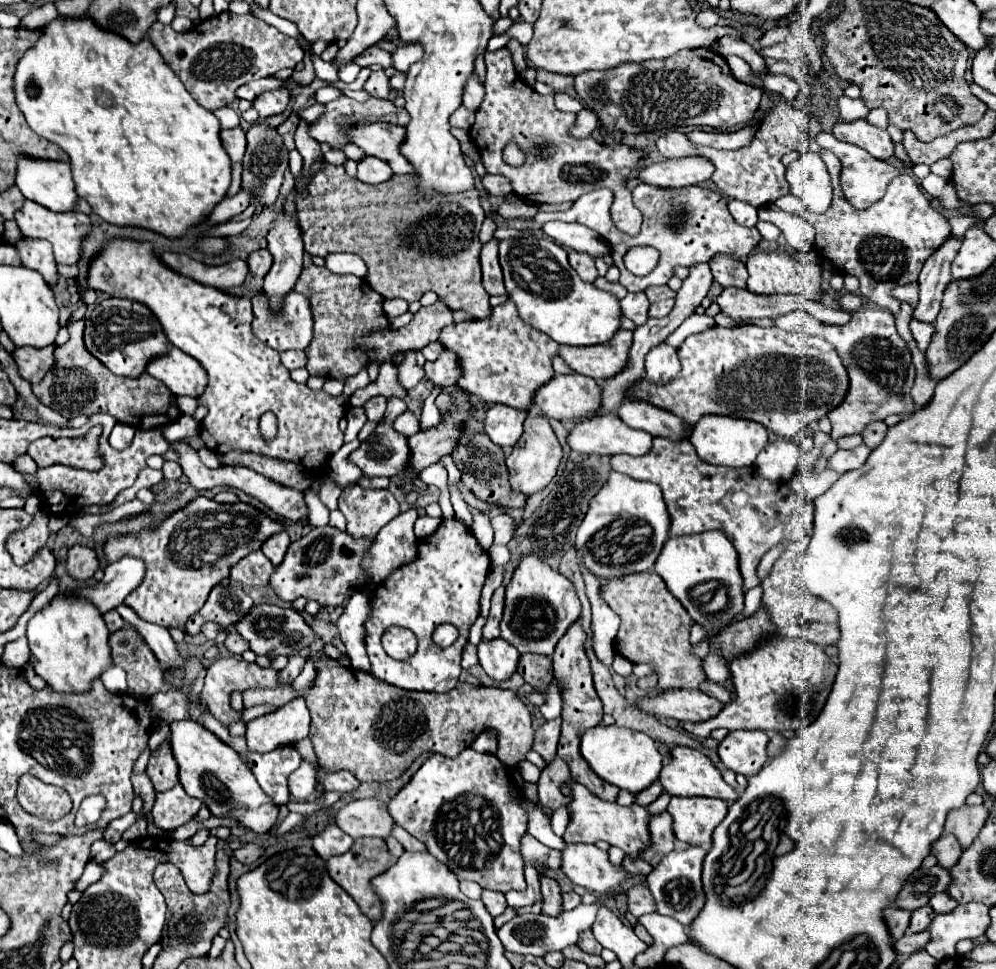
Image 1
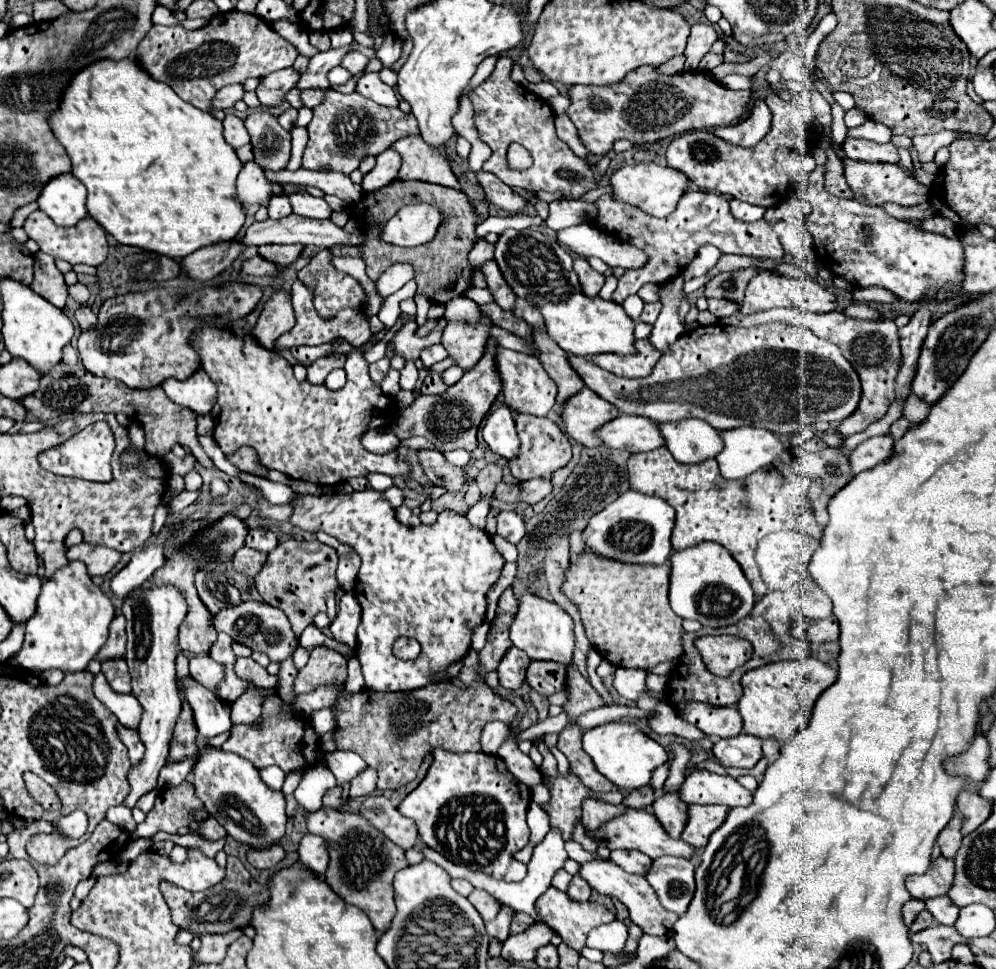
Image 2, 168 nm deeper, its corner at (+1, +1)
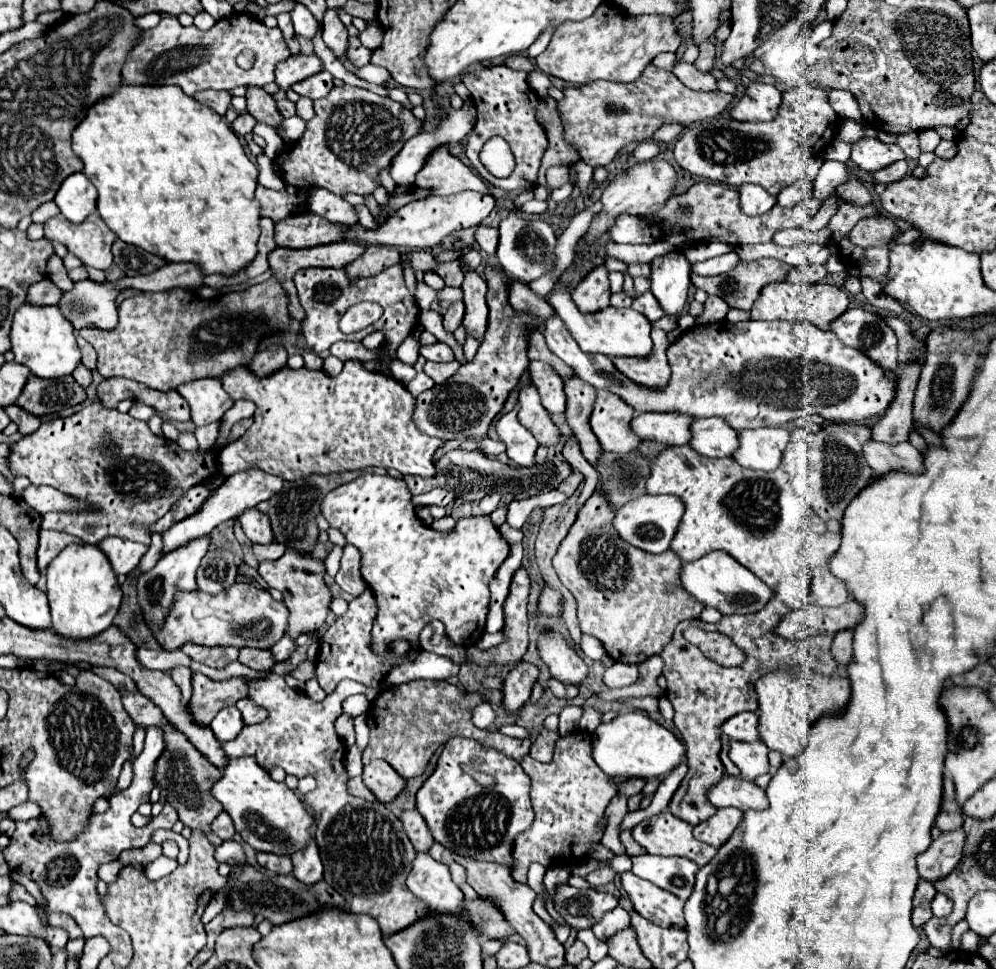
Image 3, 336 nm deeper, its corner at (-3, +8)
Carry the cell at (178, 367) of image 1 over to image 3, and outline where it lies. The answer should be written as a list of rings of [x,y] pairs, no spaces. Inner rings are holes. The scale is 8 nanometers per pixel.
[[[196,379],[180,385],[176,389],[192,411],[192,423],[196,427],[208,425],[222,419],[222,415],[232,407],[232,399],[222,389],[220,379]]]

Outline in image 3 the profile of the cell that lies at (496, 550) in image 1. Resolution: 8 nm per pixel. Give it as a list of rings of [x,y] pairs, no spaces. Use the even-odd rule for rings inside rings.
[[[506,523],[500,527],[500,533],[502,533],[502,537],[508,541],[508,545],[514,545],[514,543],[520,543],[520,541],[522,541],[522,531],[512,529],[512,527],[508,527]]]

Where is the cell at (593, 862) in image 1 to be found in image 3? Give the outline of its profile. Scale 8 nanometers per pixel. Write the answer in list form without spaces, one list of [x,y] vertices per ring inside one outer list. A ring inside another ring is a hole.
[[[632,871],[620,873],[620,883],[628,893],[634,909],[660,927],[684,929],[684,901],[666,893],[658,885],[636,877]]]

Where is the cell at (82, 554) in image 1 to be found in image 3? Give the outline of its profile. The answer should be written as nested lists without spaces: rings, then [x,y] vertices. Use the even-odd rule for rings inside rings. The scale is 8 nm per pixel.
[[[106,537],[104,541],[98,543],[98,547],[108,557],[112,571],[116,575],[126,575],[128,571],[132,571],[148,549],[142,543],[134,543],[134,541],[122,539],[122,537]]]

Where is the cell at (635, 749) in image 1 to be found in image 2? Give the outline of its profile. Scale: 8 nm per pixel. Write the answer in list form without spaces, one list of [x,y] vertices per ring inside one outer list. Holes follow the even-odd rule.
[[[610,722],[586,730],[582,736],[582,748],[592,758],[596,770],[602,776],[606,776],[612,784],[628,792],[646,786],[652,778],[654,768],[668,762],[668,752],[658,742],[648,738],[636,724],[628,722]]]

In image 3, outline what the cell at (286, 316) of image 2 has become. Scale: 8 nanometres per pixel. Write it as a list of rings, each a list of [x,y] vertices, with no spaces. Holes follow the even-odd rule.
[[[272,345],[264,351],[256,351],[256,355],[250,361],[250,369],[258,375],[258,377],[266,377],[274,371],[278,371],[280,367],[286,365],[286,349],[282,345]]]

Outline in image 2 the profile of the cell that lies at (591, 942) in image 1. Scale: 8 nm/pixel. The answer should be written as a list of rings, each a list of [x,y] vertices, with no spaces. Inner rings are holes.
[[[550,886],[536,902],[540,916],[550,928],[562,936],[562,940],[574,948],[582,950],[586,946],[586,936],[592,928],[612,922],[616,916],[598,902],[574,902],[566,892]]]

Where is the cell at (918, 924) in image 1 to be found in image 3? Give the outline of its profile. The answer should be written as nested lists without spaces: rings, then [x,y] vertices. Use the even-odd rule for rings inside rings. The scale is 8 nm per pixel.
[[[922,903],[912,911],[912,925],[914,927],[922,927],[926,921],[932,919],[932,907],[930,903]]]

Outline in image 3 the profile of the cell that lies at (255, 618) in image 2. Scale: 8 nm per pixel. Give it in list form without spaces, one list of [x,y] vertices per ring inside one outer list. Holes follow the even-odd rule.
[[[234,583],[230,589],[218,593],[218,595],[208,595],[202,591],[192,591],[192,593],[178,593],[174,599],[174,605],[164,621],[164,629],[156,633],[156,639],[160,645],[166,649],[178,649],[184,643],[200,643],[200,645],[234,645],[234,647],[256,647],[256,649],[268,649],[272,643],[280,641],[288,629],[288,609],[282,601],[276,601],[266,589],[258,589],[248,583]]]

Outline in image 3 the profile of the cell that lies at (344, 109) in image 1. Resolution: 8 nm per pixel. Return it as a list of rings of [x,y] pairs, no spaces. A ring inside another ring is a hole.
[[[352,85],[332,87],[326,97],[314,101],[314,111],[316,115],[308,121],[304,137],[296,141],[296,145],[290,149],[290,159],[282,165],[282,179],[290,189],[290,195],[270,193],[266,187],[256,189],[260,213],[270,217],[274,223],[298,211],[306,211],[310,197],[308,189],[312,187],[324,187],[336,195],[348,191],[358,195],[372,193],[380,185],[378,171],[390,165],[392,157],[402,149],[404,141],[424,131],[424,121],[414,117],[412,109]],[[374,105],[386,111],[388,117],[380,117],[376,121]]]

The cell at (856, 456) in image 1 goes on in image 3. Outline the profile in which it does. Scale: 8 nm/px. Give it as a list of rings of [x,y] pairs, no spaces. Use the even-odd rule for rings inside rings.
[[[868,441],[864,445],[864,459],[874,473],[888,473],[890,469],[904,469],[908,473],[922,473],[922,455],[908,441],[902,445],[888,445],[884,441]]]

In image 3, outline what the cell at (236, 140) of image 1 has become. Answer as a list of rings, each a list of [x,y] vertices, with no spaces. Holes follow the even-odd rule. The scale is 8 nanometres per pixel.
[[[240,113],[240,115],[230,123],[232,131],[234,131],[238,137],[242,137],[242,135],[246,135],[246,133],[252,133],[254,125],[256,125],[256,119],[254,119],[250,113]]]

